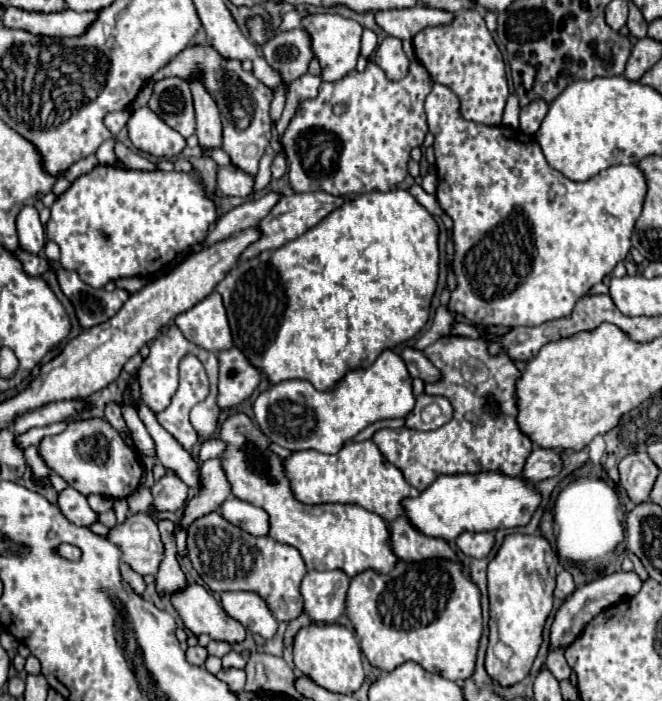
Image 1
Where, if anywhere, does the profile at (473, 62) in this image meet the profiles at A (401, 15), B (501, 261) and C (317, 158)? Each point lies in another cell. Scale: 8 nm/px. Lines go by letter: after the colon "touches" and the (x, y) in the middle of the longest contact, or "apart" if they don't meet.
A: touches (434, 26)
B: touches (460, 107)
C: touches (425, 69)

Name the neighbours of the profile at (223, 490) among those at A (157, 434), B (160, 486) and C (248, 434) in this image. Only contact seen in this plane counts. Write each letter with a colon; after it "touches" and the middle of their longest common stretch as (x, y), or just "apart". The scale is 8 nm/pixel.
A: touches (198, 478)
B: touches (185, 503)
C: touches (224, 476)

